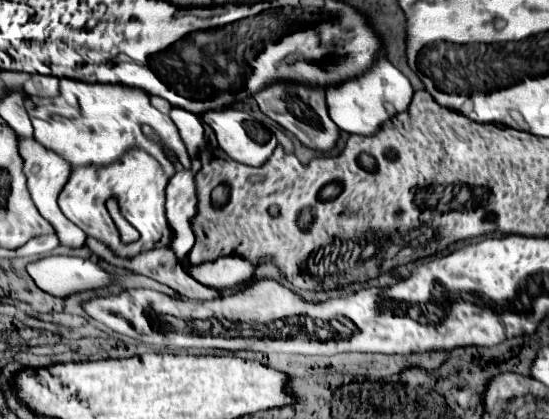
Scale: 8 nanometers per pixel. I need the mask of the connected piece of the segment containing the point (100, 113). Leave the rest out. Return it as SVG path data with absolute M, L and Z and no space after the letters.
M59 79L57 97L53 99L27 97L25 109L31 117L35 139L41 145L57 151L63 159L67 159L75 167L89 167L89 165L107 167L121 161L125 153L133 149L143 149L153 159L159 161L167 179L171 179L175 175L175 167L171 165L163 149L153 141L149 141L141 131L141 125L149 123L161 135L165 145L169 145L177 153L183 169L191 169L191 157L185 149L183 139L179 137L177 127L167 115L163 115L149 103L149 95L145 95L145 91L137 91L125 85L105 85L105 83L91 85L75 79Z

